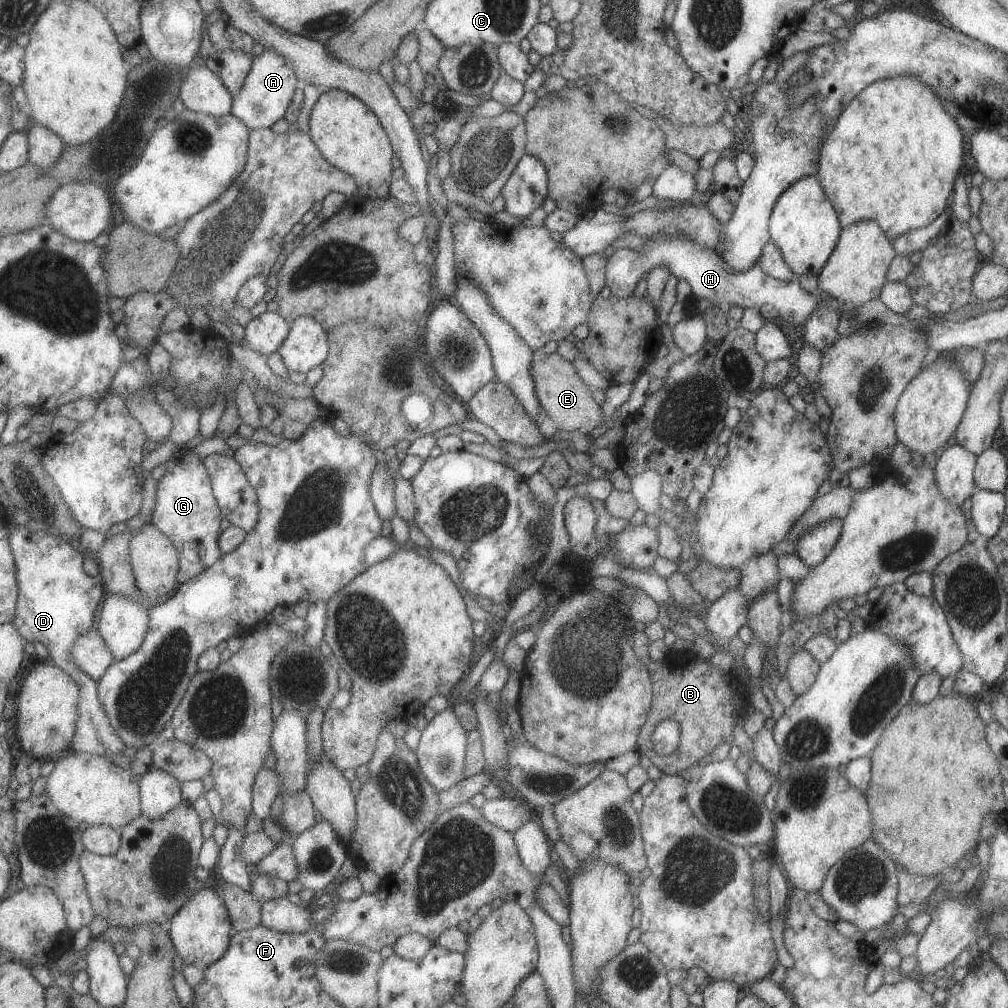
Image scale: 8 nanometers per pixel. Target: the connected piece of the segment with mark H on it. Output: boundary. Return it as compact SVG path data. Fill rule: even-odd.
M650 237L644 248L638 253L631 249L616 249L606 260L604 285L610 294L618 299L632 295L633 289L639 279L653 267L665 265L669 272L677 279L685 279L690 285L691 292L699 301L703 300L710 305L720 307L738 305L742 309L747 307L772 306L777 317L785 322L803 326L812 312L822 302L822 295L807 292L795 279L782 281L763 272L761 267L751 266L749 269L737 272L730 269L727 263L715 251L700 247L686 237ZM659 265L659 266L658 266Z

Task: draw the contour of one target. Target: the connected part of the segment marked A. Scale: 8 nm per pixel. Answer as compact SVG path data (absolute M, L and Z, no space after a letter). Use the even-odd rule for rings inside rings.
M266 49L259 56L254 57L252 71L240 90L239 96L234 98L232 113L240 118L250 129L268 129L285 118L287 108L293 102L295 90L302 85L291 60L277 50Z

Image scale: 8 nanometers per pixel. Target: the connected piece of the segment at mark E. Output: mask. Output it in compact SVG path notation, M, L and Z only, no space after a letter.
M556 352L550 353L540 360L534 360L532 371L541 408L556 423L557 429L565 432L577 430L589 436L591 430L603 422L602 407L591 397L592 388L581 381L571 361Z

